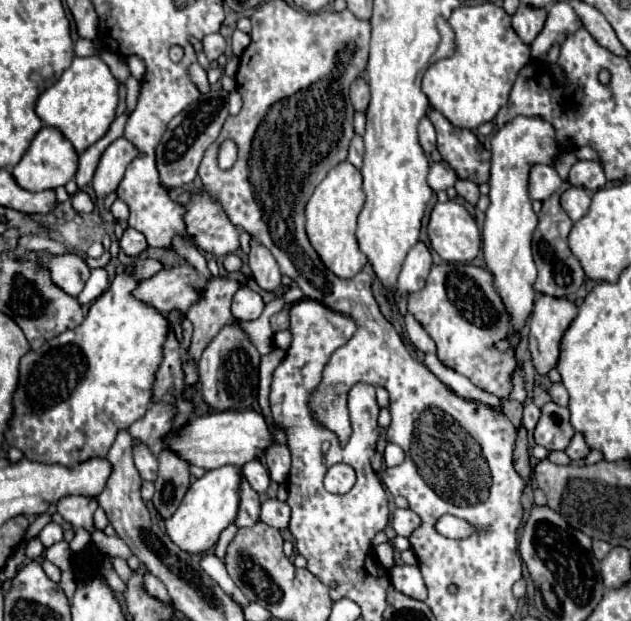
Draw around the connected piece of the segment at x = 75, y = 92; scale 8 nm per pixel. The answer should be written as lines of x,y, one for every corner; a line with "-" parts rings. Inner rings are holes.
99,55
75,57
71,67
47,89
37,101
37,115
49,127
57,127
81,153
99,141
115,119
117,79

